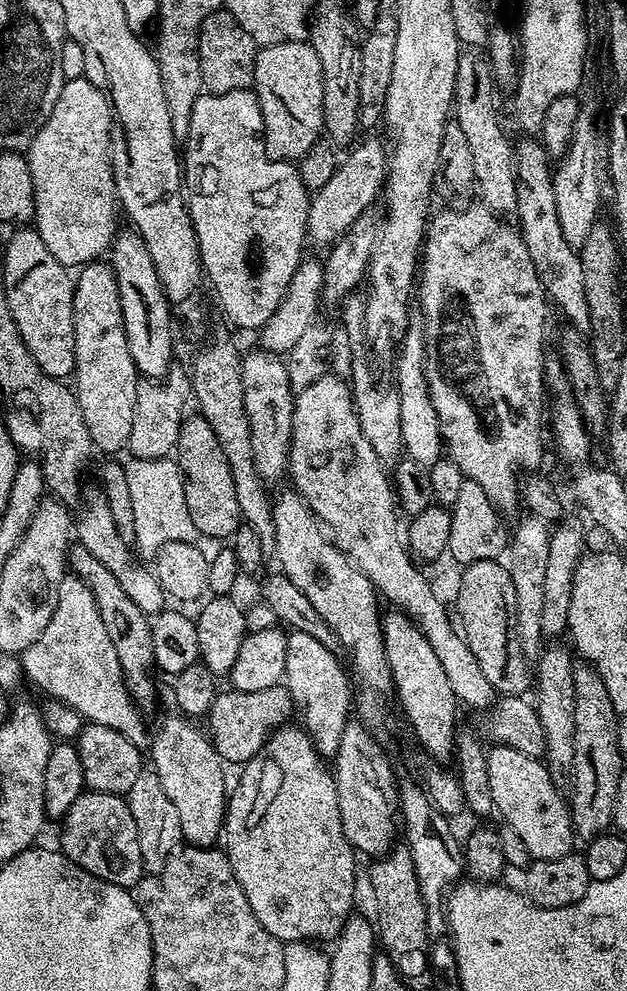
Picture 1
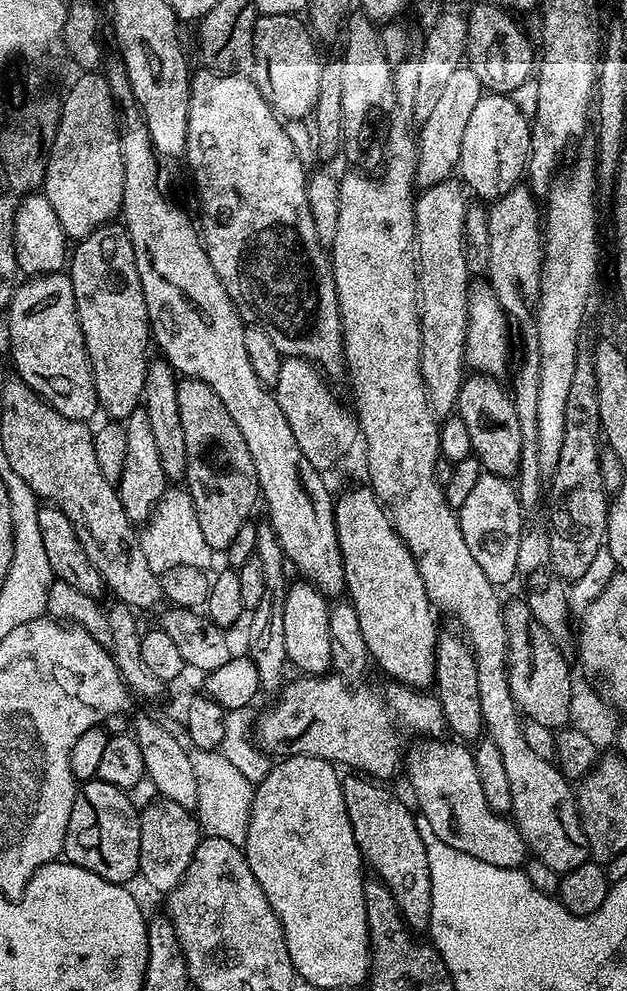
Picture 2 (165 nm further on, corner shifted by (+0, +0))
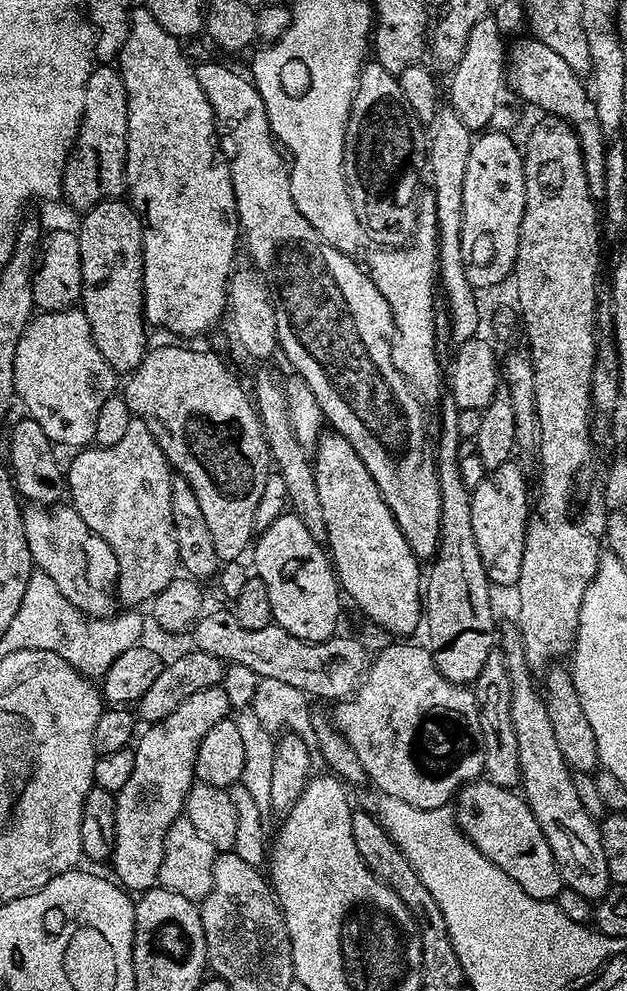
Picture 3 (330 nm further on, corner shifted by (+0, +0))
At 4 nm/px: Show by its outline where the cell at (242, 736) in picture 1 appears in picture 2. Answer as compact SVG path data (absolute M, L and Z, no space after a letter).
M304 674L299 678L301 680L289 679L273 699L277 700L264 713L260 712L255 717L255 743L273 757L313 756L330 760L337 766L345 764L348 770L355 770L380 782L388 782L399 768L401 771L405 763L406 749L410 744L408 736L436 738L445 731L442 706L431 691L395 682L372 685L364 682L359 687L352 687L337 674Z

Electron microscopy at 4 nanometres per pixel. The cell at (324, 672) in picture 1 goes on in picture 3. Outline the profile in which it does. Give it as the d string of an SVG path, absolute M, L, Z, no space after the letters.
M294 514L280 516L255 537L251 556L256 563L255 575L266 582L266 591L272 596L270 610L274 623L306 642L322 642L337 635L342 589L325 545L314 542L302 518Z

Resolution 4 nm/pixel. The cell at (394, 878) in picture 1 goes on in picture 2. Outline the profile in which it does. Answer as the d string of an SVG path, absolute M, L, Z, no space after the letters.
M364 774L343 777L342 798L346 798L354 842L358 842L363 863L376 871L373 873L387 886L390 894L394 894L394 902L398 902L408 927L420 934L430 922L430 862L426 862L426 846L420 837L413 809L408 809L388 786Z

